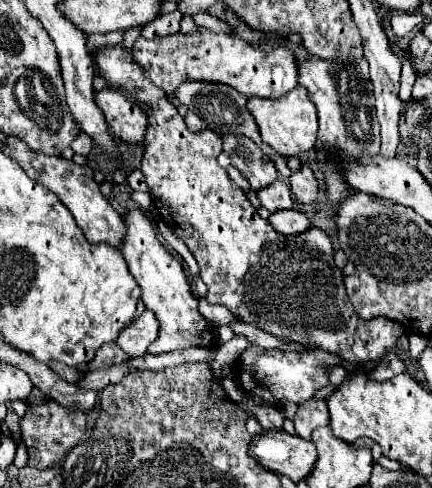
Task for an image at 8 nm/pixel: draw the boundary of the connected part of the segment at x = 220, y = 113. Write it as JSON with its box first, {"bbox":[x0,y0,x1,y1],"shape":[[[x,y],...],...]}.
{"bbox":[173,81,261,145],"shape":[[[187,81],[183,85],[177,87],[177,91],[173,93],[179,103],[187,105],[189,111],[197,113],[207,129],[215,131],[215,133],[235,133],[235,135],[245,135],[245,137],[251,137],[255,139],[257,145],[261,145],[261,137],[259,137],[259,129],[251,117],[251,113],[247,111],[247,99],[237,93],[235,89],[231,87],[225,87],[225,85],[219,85],[219,83],[203,83],[203,81]]]}

